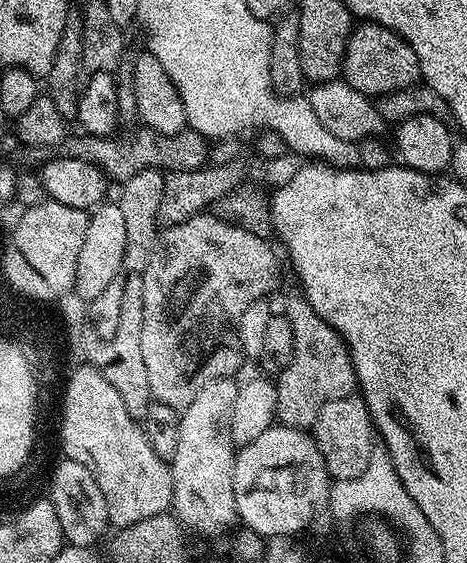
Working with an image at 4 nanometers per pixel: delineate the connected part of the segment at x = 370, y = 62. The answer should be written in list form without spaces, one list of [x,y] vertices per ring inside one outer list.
[[[360,22],[353,27],[352,37],[348,39],[342,78],[363,96],[379,98],[388,96],[403,88],[411,88],[421,79],[418,54],[404,39],[381,24]]]

